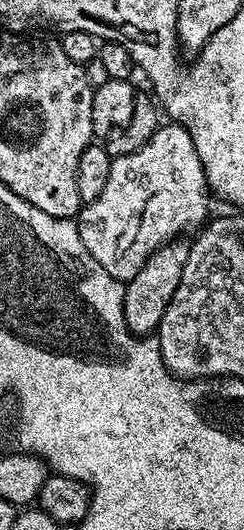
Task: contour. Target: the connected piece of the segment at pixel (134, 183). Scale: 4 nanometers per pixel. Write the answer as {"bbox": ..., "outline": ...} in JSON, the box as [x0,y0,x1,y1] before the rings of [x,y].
{"bbox":[77,123,209,281],"outline":[[[164,123],[155,131],[153,138],[145,142],[145,146],[141,146],[133,154],[112,159],[109,182],[105,182],[101,198],[80,207],[77,223],[81,242],[85,242],[85,250],[89,250],[93,258],[97,258],[99,265],[112,278],[129,281],[137,274],[137,270],[141,270],[141,266],[145,266],[151,253],[187,234],[183,232],[194,233],[204,227],[208,219],[207,196],[209,197],[207,179],[203,173],[201,158],[193,146],[193,138],[179,124]]]}

